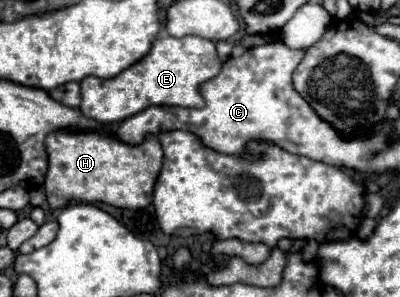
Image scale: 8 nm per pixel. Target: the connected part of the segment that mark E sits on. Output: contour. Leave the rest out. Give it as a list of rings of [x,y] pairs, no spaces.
[[[162,36],[152,42],[152,48],[144,58],[128,66],[118,76],[108,80],[98,80],[96,76],[84,78],[80,82],[82,88],[80,112],[86,118],[92,118],[100,124],[114,124],[150,106],[200,108],[204,106],[200,88],[204,82],[212,80],[220,72],[220,68],[222,62],[218,60],[216,44],[212,40],[200,36],[184,36],[184,38]]]

